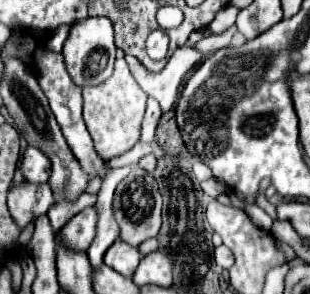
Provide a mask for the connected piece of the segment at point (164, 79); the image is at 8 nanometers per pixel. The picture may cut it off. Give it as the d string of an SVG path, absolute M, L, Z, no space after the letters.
M181 47L177 49L163 71L159 73L151 73L147 71L135 57L131 55L125 55L125 61L135 77L135 81L139 83L139 87L153 99L159 101L161 109L163 111L169 111L171 107L175 107L177 103L177 97L179 97L179 87L181 87L181 81L185 79L187 71L197 63L201 61L203 55L191 47Z

